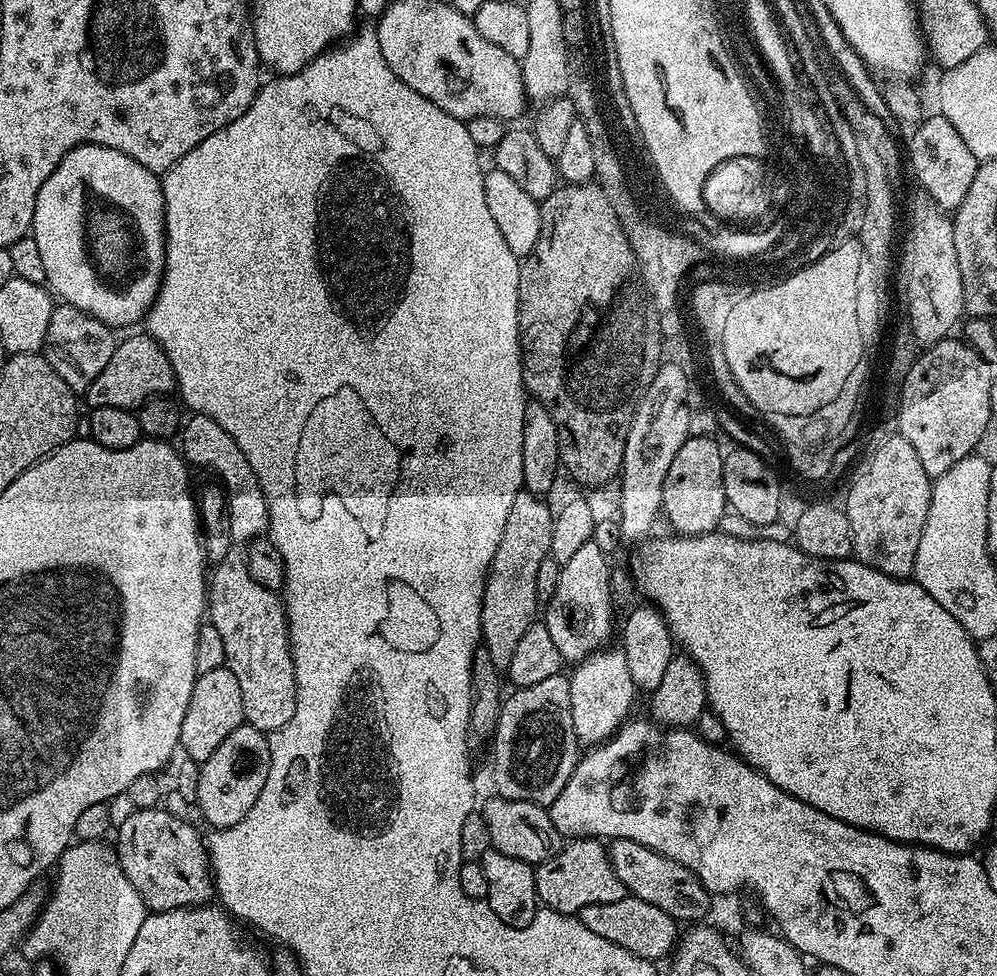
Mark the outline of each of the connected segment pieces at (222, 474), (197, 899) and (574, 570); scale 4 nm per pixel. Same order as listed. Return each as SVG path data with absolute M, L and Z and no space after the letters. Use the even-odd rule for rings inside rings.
M192 414L183 421L182 427L178 433L179 451L182 453L185 461L189 465L197 464L200 468L209 468L216 472L215 479L219 481L224 489L224 495L228 498L228 529L235 543L241 546L263 537L268 530L268 507L266 498L262 494L262 486L250 470L250 462L246 462L246 454L238 450L238 442L214 422L214 418Z
M164 806L137 808L130 814L130 818L119 826L116 844L114 843L114 851L120 859L126 878L130 878L134 890L138 890L138 894L143 898L145 909L154 912L175 908L198 908L201 904L209 903L214 896L214 877L205 837L202 832L200 836L195 823L189 822L175 811L172 812L167 812Z
M593 539L588 540L583 546L579 547L570 560L561 563L560 577L558 586L554 590L552 597L546 602L545 610L542 612L542 623L546 630L550 630L550 639L554 646L558 646L558 654L561 661L579 662L592 655L593 652L599 652L609 643L612 636L612 604L614 597L612 595L612 572L608 568L609 557L595 545Z

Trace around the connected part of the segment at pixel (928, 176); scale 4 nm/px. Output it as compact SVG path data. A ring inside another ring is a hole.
M932 114L921 119L911 133L906 150L906 160L912 163L912 172L921 184L929 200L933 200L940 208L954 210L966 198L966 190L970 190L970 182L974 182L974 174L978 161L970 154L970 146L962 142L962 136L941 114Z

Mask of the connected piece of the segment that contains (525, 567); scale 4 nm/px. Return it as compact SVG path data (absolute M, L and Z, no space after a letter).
M521 490L518 498L510 506L510 515L506 517L506 530L502 530L502 542L498 542L498 550L494 554L492 564L488 568L488 576L484 580L484 596L480 600L480 634L483 647L487 648L494 666L507 670L510 658L514 658L514 650L526 630L537 619L538 597L536 583L538 582L538 566L550 555L551 530L554 517L553 509L548 509L547 499L534 495L527 490Z

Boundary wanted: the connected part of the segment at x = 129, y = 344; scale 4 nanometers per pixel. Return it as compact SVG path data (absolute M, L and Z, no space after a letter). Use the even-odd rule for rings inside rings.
M147 334L141 336L128 336L119 341L110 354L110 362L90 382L86 399L89 409L102 406L118 406L119 408L139 409L145 400L151 400L153 396L168 396L176 387L176 375L162 350L162 346Z

